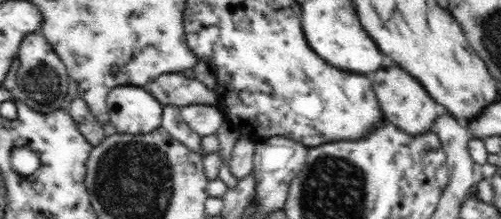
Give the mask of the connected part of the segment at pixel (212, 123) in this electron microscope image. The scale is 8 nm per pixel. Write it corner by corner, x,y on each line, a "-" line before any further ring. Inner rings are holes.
206,104
180,107
180,115
189,128
201,137
216,134
225,120
222,111
217,106

